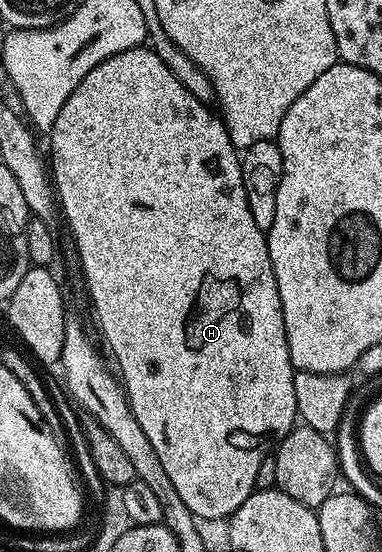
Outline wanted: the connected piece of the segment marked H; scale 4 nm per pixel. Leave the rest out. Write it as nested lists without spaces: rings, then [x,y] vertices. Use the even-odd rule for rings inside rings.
[[[149,48],[126,50],[117,56],[109,56],[109,60],[97,64],[97,68],[93,68],[93,72],[89,72],[89,76],[85,76],[85,80],[81,80],[81,84],[77,84],[77,88],[73,88],[73,96],[69,96],[69,100],[65,100],[65,108],[61,108],[61,112],[57,116],[57,124],[53,124],[53,128],[49,131],[49,138],[51,138],[49,171],[55,185],[55,196],[59,199],[62,221],[65,226],[67,222],[68,228],[71,229],[75,250],[79,253],[79,266],[83,269],[83,282],[87,285],[87,294],[91,297],[91,306],[95,309],[99,330],[103,333],[108,348],[111,349],[110,357],[113,362],[113,357],[115,357],[114,365],[117,367],[118,377],[121,379],[123,389],[127,391],[127,399],[131,405],[133,416],[137,420],[137,424],[141,424],[141,432],[145,432],[145,436],[149,436],[149,444],[153,444],[153,449],[157,452],[157,460],[161,460],[161,464],[165,467],[165,473],[169,475],[169,480],[173,480],[173,488],[177,488],[177,496],[181,496],[181,500],[185,500],[185,508],[189,508],[189,512],[199,520],[204,520],[203,518],[227,520],[237,512],[237,508],[241,508],[241,504],[245,504],[248,496],[255,493],[257,470],[261,466],[261,462],[272,453],[272,444],[278,443],[279,439],[284,438],[297,425],[297,396],[293,396],[293,376],[296,369],[289,360],[289,344],[285,340],[285,316],[281,316],[281,296],[277,292],[277,280],[273,276],[273,264],[269,260],[267,236],[265,231],[257,228],[257,223],[253,220],[253,212],[249,212],[249,200],[245,200],[245,184],[239,163],[240,151],[236,150],[235,145],[231,143],[231,137],[226,126],[223,125],[222,117],[215,115],[214,118],[207,110],[210,110],[208,103],[197,100],[197,96],[193,96],[193,92],[189,92],[189,88],[185,88],[185,84],[181,84],[181,80],[177,80],[177,76],[173,76],[173,72],[169,72],[169,68],[165,68],[165,60],[161,60],[161,56],[157,56]]]

